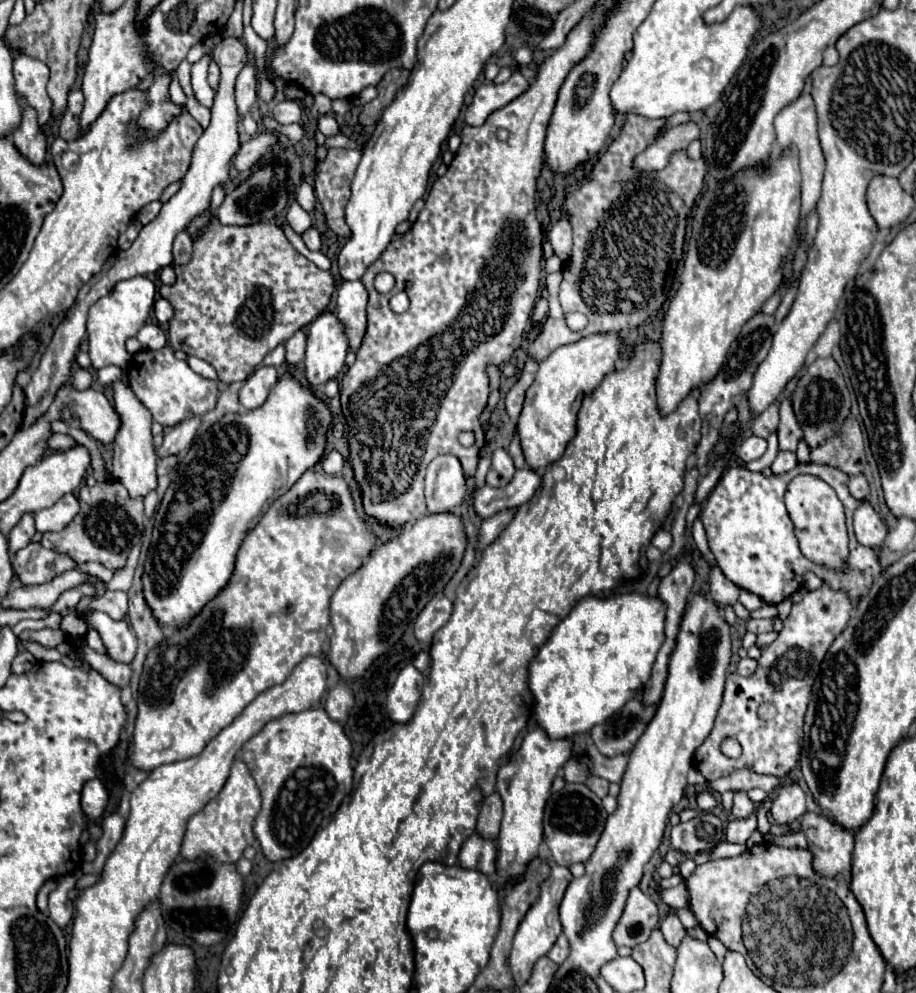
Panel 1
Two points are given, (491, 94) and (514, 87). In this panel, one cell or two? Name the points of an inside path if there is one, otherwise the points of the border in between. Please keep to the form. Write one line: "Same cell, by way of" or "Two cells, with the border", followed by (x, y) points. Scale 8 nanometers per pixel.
Same cell, by way of (502, 101)

